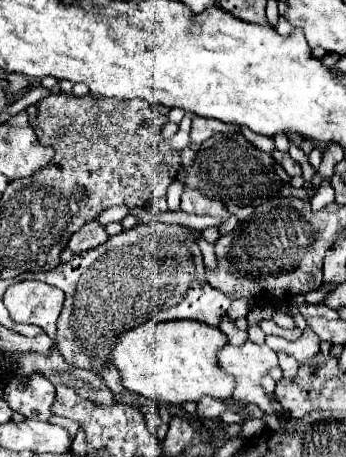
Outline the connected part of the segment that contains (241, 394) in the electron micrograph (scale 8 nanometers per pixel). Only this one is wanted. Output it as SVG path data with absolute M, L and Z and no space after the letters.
M248 339L242 347L228 345L228 347L224 347L224 349L220 351L220 367L222 367L226 373L230 373L230 375L236 377L236 389L234 389L234 395L232 395L234 399L254 403L254 405L258 405L266 415L276 415L276 417L280 417L280 415L284 413L284 411L282 411L282 405L276 403L276 401L272 401L270 395L264 391L264 387L262 387L262 383L260 383L262 377L268 375L268 371L270 371L272 367L278 367L278 355L276 355L268 345L256 345L256 343L252 343L250 339Z

